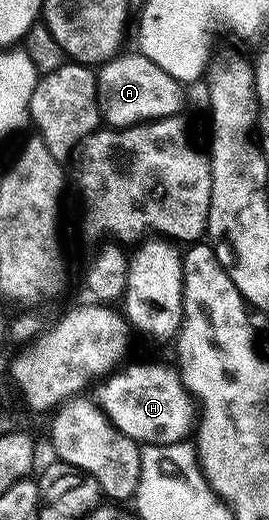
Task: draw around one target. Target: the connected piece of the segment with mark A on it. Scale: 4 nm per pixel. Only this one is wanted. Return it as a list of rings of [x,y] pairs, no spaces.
[[[119,54],[101,65],[96,75],[100,116],[111,128],[127,128],[133,124],[144,124],[147,120],[163,120],[179,115],[179,81],[166,72],[160,72],[156,62],[152,62],[147,56]]]

